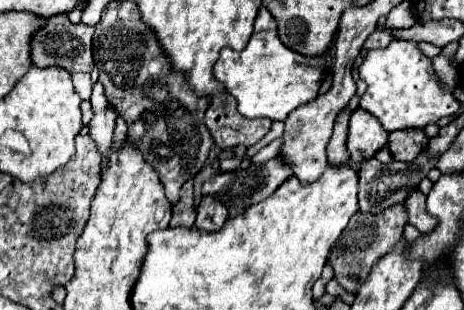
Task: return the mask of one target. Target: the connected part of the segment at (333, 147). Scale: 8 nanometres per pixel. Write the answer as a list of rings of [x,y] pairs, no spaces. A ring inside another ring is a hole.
[[[339,112],[337,122],[335,122],[335,130],[333,136],[327,144],[327,158],[329,164],[345,164],[349,160],[347,150],[345,150],[345,138],[347,138],[347,122],[349,122],[349,112]]]

